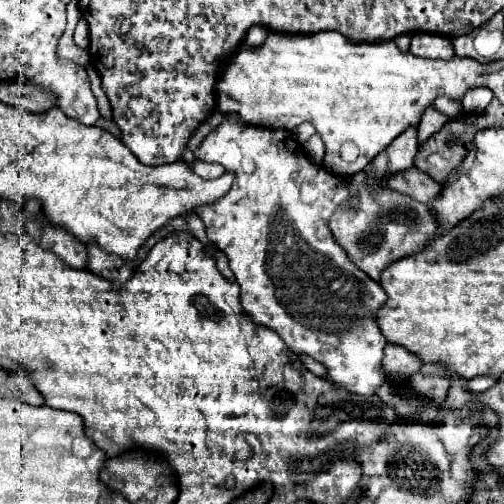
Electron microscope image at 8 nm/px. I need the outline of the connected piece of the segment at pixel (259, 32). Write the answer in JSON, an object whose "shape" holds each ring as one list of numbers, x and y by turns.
{"shape":[[253,26,253,28,247,32,247,36,245,36,245,40,243,40,243,46,247,46,247,48,257,48,257,46,261,46,261,42,265,42,267,36,269,36,269,32,267,32,263,26]]}

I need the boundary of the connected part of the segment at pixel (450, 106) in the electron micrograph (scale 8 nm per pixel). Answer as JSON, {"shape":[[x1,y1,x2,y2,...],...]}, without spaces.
{"shape":[[437,98,435,102,435,110,443,112,447,118,459,118,463,114,463,106,461,102,455,102,455,100,449,100,449,98]]}

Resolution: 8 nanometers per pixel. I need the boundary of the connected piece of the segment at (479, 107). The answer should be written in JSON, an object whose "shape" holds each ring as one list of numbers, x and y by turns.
{"shape":[[475,88,473,92,465,94,465,112,467,114,481,114,494,98,488,88]]}

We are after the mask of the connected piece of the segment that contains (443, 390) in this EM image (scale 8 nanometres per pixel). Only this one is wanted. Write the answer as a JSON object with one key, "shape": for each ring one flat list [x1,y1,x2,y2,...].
{"shape":[[415,372,409,382,411,388,417,392,417,394,425,394,427,398,431,398,435,404,441,404,445,400,445,394,447,394,447,388,449,388,449,382,441,376,425,376,421,372]]}

